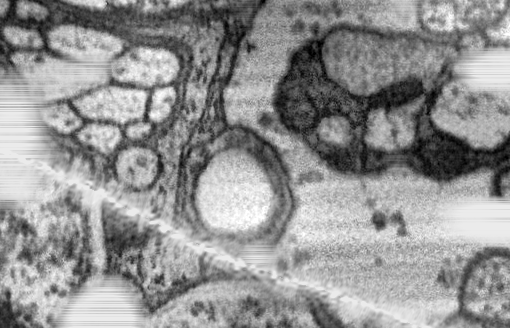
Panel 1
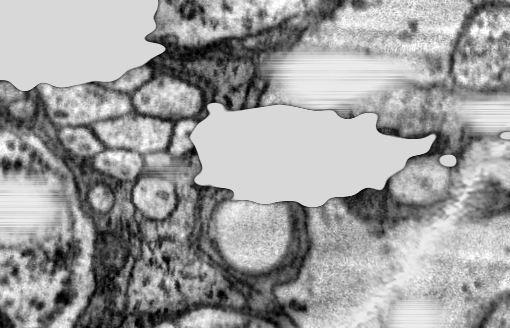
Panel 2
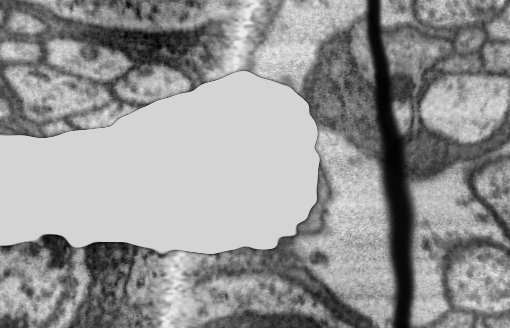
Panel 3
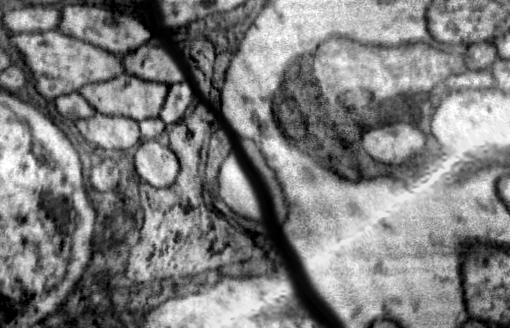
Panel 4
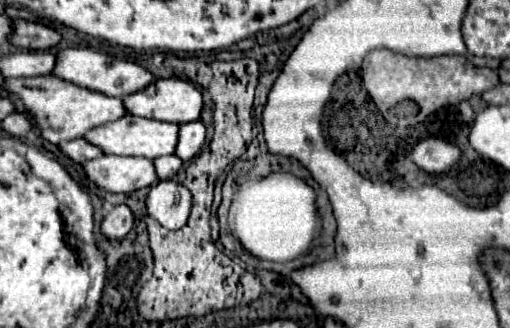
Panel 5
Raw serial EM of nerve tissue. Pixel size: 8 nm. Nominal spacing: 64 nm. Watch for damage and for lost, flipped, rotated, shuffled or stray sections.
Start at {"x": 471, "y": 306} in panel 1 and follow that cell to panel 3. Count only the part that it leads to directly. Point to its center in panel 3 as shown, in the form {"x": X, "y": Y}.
{"x": 487, "y": 280}

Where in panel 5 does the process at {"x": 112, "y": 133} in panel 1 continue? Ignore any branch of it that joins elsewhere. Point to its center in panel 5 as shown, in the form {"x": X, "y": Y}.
{"x": 113, "y": 173}

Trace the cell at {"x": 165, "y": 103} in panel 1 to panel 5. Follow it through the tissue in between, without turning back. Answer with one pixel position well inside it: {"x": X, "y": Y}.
{"x": 191, "y": 137}

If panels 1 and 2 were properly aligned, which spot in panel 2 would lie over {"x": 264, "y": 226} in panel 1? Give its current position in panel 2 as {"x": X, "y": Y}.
{"x": 279, "y": 265}

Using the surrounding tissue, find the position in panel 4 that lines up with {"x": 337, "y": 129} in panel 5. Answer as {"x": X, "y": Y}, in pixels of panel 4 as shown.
{"x": 287, "y": 116}

